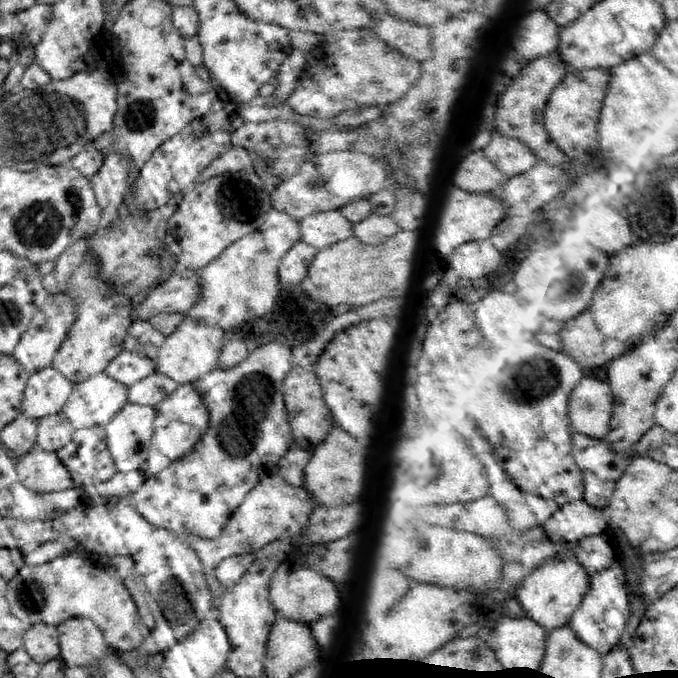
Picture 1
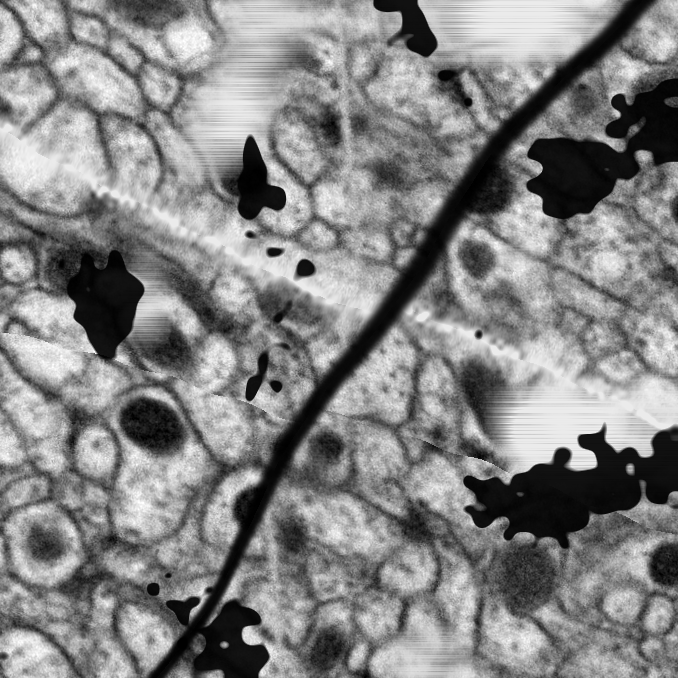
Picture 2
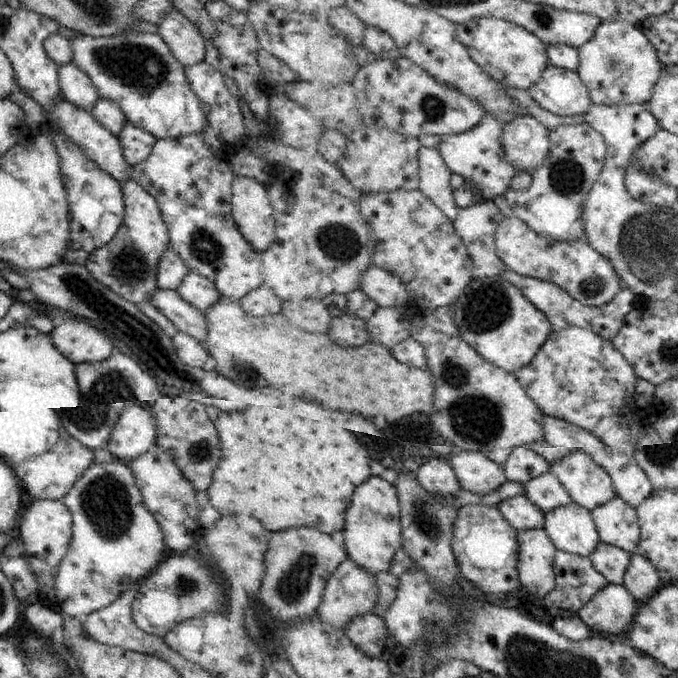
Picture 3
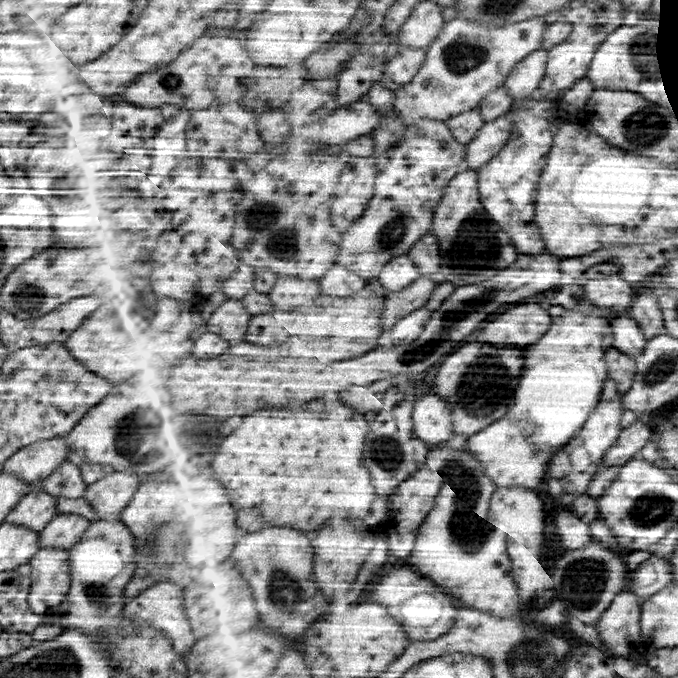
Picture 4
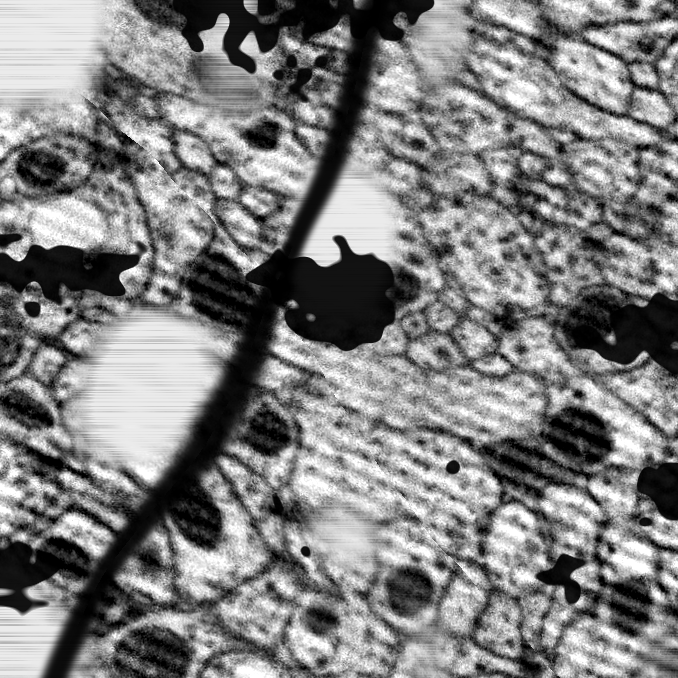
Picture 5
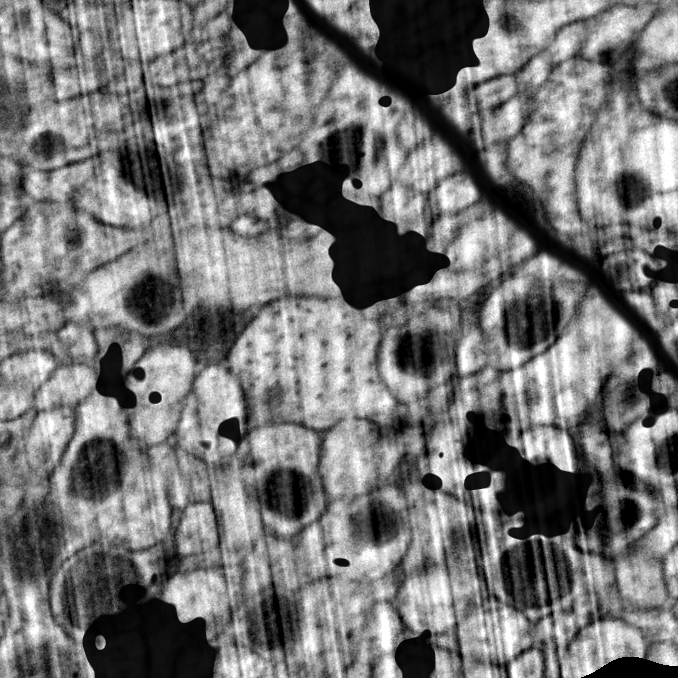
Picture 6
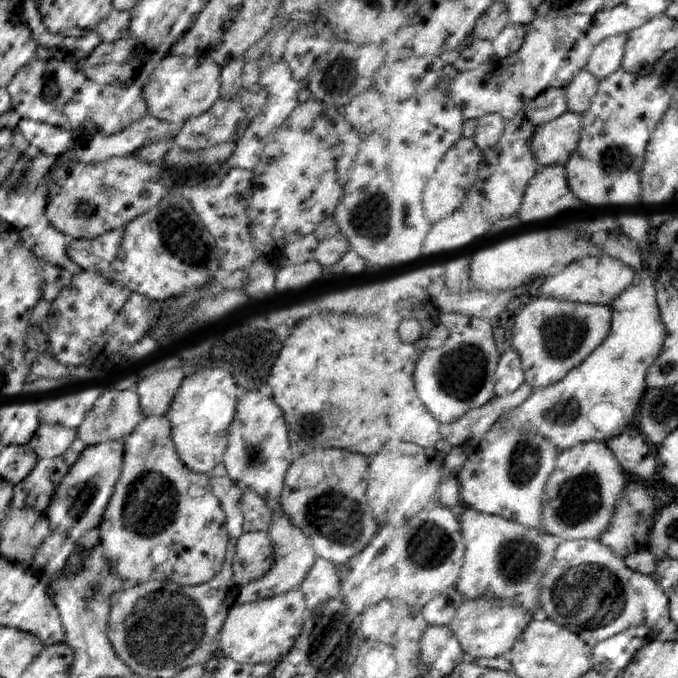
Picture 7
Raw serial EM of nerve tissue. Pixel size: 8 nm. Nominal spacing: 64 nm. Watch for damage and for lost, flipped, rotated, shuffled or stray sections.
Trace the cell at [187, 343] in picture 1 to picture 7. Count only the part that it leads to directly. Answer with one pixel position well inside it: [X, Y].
[155, 394]

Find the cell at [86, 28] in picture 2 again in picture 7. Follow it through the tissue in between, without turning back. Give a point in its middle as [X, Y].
[608, 58]

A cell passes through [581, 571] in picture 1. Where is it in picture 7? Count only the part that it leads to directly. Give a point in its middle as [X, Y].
[549, 657]

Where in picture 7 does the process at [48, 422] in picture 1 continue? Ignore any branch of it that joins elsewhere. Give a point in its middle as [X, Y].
[13, 464]

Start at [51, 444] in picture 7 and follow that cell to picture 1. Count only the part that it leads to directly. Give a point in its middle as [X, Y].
[92, 403]

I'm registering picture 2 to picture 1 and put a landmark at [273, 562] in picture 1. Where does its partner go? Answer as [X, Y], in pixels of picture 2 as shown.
[433, 534]

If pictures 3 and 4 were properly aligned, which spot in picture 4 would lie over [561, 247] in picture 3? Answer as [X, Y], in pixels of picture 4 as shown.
[67, 260]

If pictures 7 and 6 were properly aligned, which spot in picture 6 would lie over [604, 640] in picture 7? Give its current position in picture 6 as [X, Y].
[548, 618]

